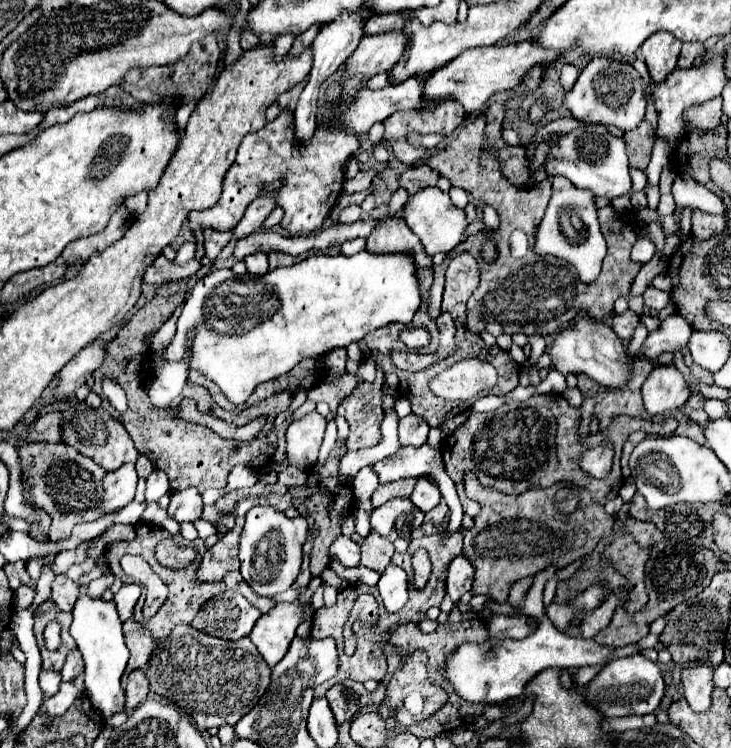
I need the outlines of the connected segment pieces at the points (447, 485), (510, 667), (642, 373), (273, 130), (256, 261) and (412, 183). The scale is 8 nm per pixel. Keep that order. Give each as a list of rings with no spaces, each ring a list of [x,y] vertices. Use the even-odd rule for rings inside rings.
[[[423,444],[423,446],[417,446],[417,448],[413,448],[413,446],[405,446],[405,448],[401,448],[397,454],[393,454],[393,456],[389,456],[389,458],[381,460],[379,464],[375,464],[375,466],[373,466],[373,470],[375,470],[377,478],[379,478],[379,484],[395,482],[395,480],[409,478],[409,476],[419,478],[419,476],[431,474],[431,478],[433,478],[433,480],[439,484],[439,488],[443,490],[443,498],[445,498],[445,502],[447,502],[447,506],[449,506],[449,510],[451,510],[451,520],[449,520],[449,526],[447,526],[447,530],[441,534],[441,538],[445,538],[447,534],[453,534],[453,532],[457,532],[457,530],[461,528],[463,508],[461,508],[461,502],[459,502],[459,496],[457,496],[455,484],[453,484],[453,480],[447,476],[447,470],[443,468],[441,452],[439,452],[437,448],[433,448],[433,446],[429,446],[429,444]]]
[[[551,566],[539,574],[535,574],[535,580],[533,580],[533,586],[529,588],[529,594],[526,595],[524,605],[520,612],[515,612],[513,616],[521,614],[534,615],[539,621],[539,628],[529,634],[527,638],[523,640],[485,640],[481,644],[475,644],[475,642],[467,642],[463,644],[461,648],[457,648],[455,654],[451,654],[447,658],[447,678],[451,680],[455,692],[467,700],[467,702],[481,702],[481,704],[501,704],[505,700],[511,700],[511,698],[517,698],[523,694],[525,690],[525,684],[535,676],[539,674],[541,670],[545,668],[581,668],[581,666],[605,666],[609,660],[611,660],[611,654],[613,654],[613,648],[607,648],[607,646],[601,646],[597,644],[593,638],[587,640],[587,638],[573,638],[573,636],[567,636],[563,632],[559,632],[551,620],[547,620],[545,616],[545,605],[543,603],[543,588],[545,588],[545,582],[549,582],[555,572],[559,570],[559,566]]]
[[[635,358],[635,376],[621,390],[609,390],[591,380],[589,376],[577,374],[577,388],[585,398],[595,400],[593,414],[599,420],[599,430],[606,431],[612,424],[613,418],[623,414],[647,414],[641,400],[641,384],[653,370],[653,364],[643,358]]]
[[[281,112],[273,122],[269,122],[265,128],[257,132],[251,132],[243,138],[241,146],[239,146],[239,152],[237,152],[237,158],[235,162],[231,164],[231,168],[227,170],[225,174],[225,180],[223,180],[223,194],[219,198],[219,202],[203,211],[191,211],[187,216],[187,226],[191,232],[195,230],[207,230],[207,228],[213,228],[213,230],[219,230],[219,232],[225,232],[225,230],[231,230],[245,214],[247,206],[261,194],[261,190],[267,190],[267,186],[271,186],[277,178],[285,178],[285,184],[283,188],[279,188],[277,192],[277,204],[285,210],[285,216],[281,220],[281,226],[291,230],[293,234],[309,234],[317,228],[321,228],[323,220],[327,218],[329,210],[333,208],[333,204],[337,202],[339,194],[341,194],[341,186],[343,186],[343,164],[347,158],[353,156],[353,152],[359,148],[359,140],[355,134],[349,134],[341,128],[321,128],[315,132],[315,136],[309,140],[307,148],[303,148],[303,152],[293,144],[293,114],[291,112]]]
[[[251,254],[251,256],[245,256],[243,258],[245,266],[247,266],[247,272],[249,274],[255,274],[255,276],[263,276],[267,274],[269,270],[269,264],[267,264],[267,254]]]
[[[415,164],[415,166],[409,166],[409,168],[401,174],[399,184],[401,184],[401,186],[409,192],[409,196],[411,196],[411,194],[419,192],[419,190],[425,188],[425,186],[435,186],[437,178],[439,178],[439,172],[435,172],[435,170],[429,168],[427,164]]]

